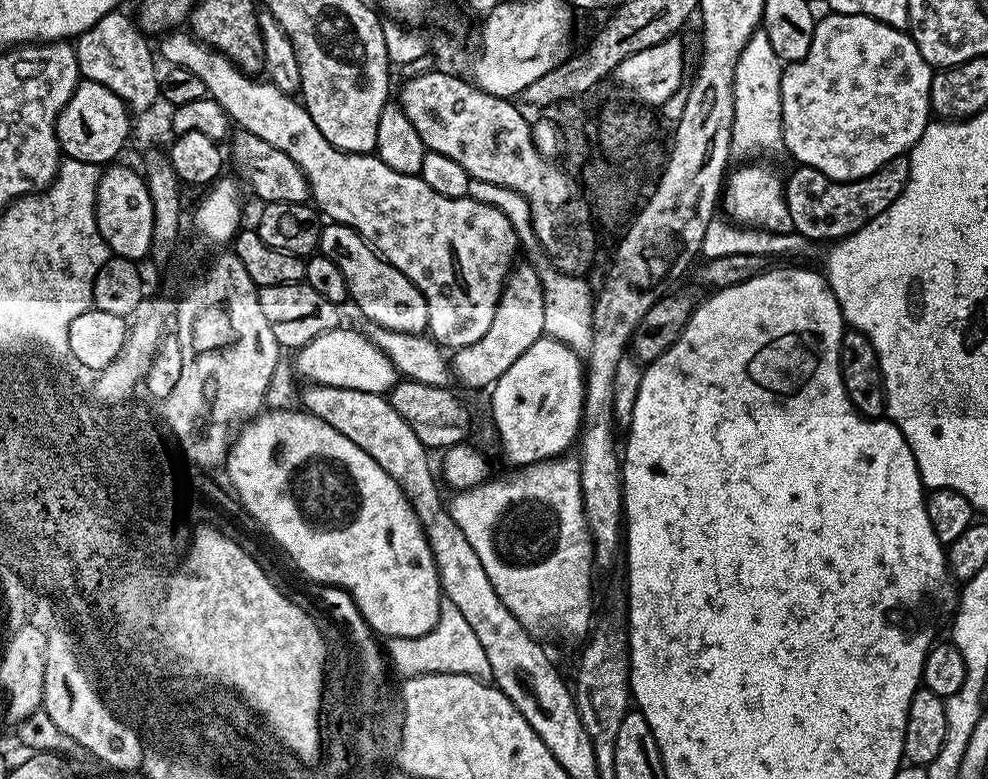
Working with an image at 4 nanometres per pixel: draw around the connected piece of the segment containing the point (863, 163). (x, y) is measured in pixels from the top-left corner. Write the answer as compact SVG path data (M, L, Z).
M828 14L825 20L816 20L814 42L810 42L810 51L806 58L787 65L780 73L780 93L782 94L782 130L784 131L784 146L787 155L796 159L797 165L813 168L826 174L832 180L861 180L878 171L886 162L896 156L905 155L916 145L918 138L930 123L932 103L930 102L930 82L932 81L932 65L918 54L918 46L913 42L907 31L891 28L869 16L838 16Z

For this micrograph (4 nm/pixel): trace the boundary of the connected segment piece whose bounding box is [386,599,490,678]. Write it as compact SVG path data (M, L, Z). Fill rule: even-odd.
M441 599L438 622L426 634L414 638L402 638L401 636L391 637L386 644L386 656L390 661L390 668L393 673L401 672L401 677L421 676L422 674L466 674L477 678L490 677L490 662L486 662L486 654L482 651L482 645L478 643L478 637L474 630L466 623L466 618L454 606L454 602Z

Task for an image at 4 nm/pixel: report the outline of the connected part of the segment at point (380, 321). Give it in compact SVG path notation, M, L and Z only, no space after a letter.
M328 222L321 227L319 255L328 256L342 270L351 303L360 307L368 322L395 332L420 334L428 327L426 298L414 282L402 270L390 266L390 262L370 247L350 226Z

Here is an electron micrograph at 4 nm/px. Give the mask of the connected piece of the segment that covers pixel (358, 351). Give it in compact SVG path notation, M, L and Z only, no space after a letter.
M341 326L326 334L318 334L306 346L302 346L294 356L295 375L301 381L322 386L338 386L342 390L366 390L387 394L395 386L398 373L394 362L374 346L363 331Z

